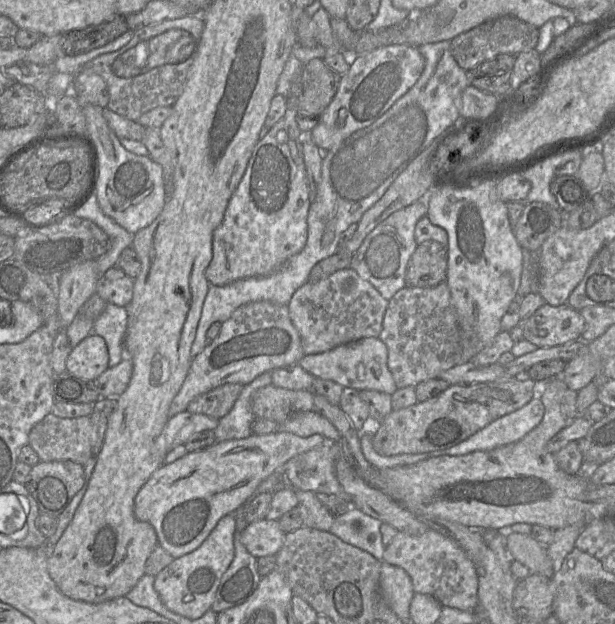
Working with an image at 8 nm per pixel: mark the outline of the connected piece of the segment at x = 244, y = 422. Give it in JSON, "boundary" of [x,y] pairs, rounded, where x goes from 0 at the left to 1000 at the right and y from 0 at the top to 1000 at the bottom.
{"boundary":[[[426,598],[395,619],[376,659],[354,675],[348,689],[351,708],[402,702],[411,696],[408,681],[416,668],[410,659],[410,638],[420,625],[441,615],[441,598]]]}

